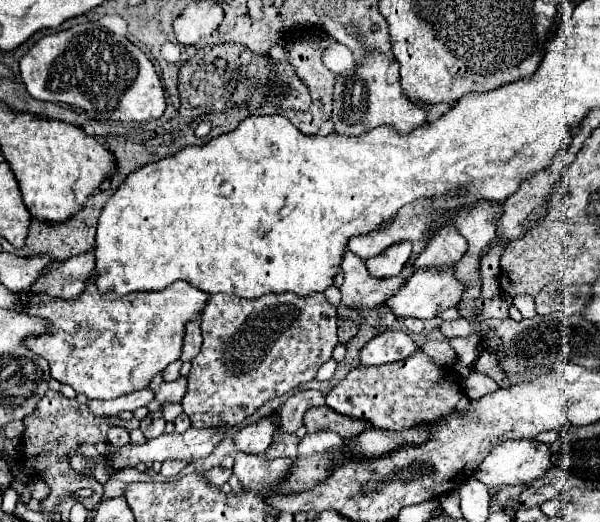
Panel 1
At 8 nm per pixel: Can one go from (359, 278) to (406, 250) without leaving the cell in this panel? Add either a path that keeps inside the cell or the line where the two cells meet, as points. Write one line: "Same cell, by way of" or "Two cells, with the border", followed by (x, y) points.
Two cells, with the border (365, 261), (367, 271), (375, 279), (397, 278), (405, 271), (405, 267), (408, 266)

